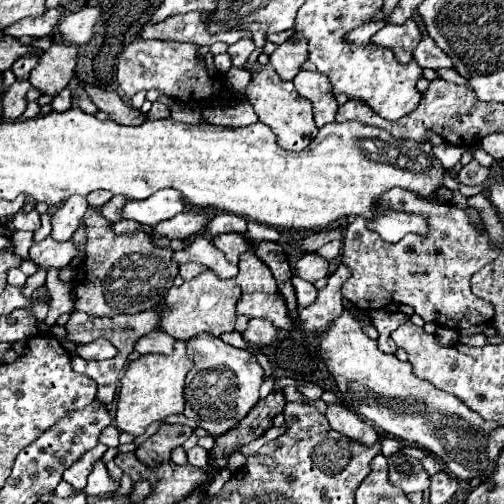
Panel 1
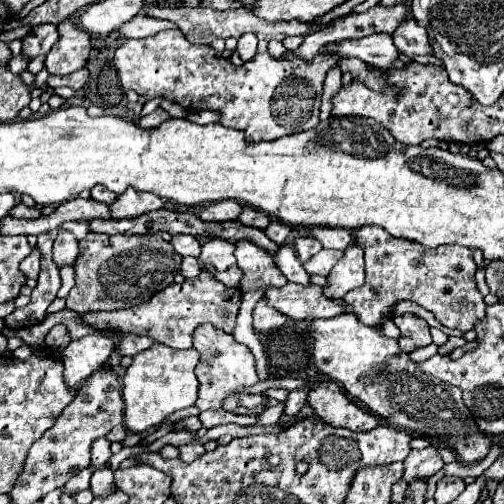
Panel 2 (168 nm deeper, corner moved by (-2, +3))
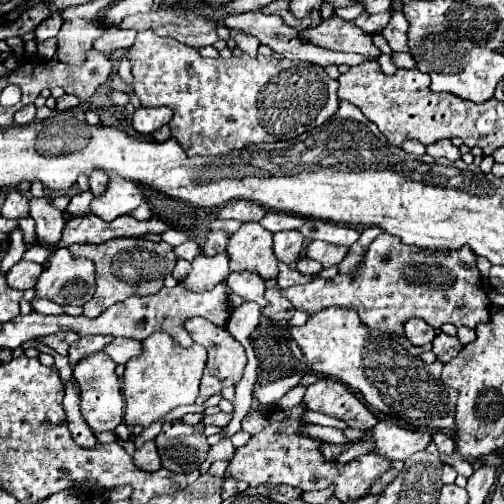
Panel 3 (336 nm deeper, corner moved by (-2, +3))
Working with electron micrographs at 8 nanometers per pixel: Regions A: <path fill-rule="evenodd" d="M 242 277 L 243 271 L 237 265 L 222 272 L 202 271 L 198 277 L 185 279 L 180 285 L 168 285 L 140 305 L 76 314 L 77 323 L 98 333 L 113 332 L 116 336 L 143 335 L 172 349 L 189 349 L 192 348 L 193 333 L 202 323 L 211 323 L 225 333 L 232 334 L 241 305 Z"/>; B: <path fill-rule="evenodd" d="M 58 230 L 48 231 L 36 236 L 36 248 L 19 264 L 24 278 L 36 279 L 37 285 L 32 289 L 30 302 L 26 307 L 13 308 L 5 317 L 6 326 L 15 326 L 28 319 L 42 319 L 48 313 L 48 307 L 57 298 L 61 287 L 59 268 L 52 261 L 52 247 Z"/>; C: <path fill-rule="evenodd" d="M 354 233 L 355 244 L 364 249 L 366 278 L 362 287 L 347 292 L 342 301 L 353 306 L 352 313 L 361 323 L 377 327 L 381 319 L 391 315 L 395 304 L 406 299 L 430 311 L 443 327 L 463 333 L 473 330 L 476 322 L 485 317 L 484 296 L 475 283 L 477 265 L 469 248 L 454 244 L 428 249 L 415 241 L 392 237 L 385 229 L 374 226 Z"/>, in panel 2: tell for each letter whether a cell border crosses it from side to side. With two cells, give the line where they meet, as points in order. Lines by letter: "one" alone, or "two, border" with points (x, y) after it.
A: two, border (213, 272), (213, 275), (227, 286), (241, 290)
B: two, border (36, 248), (40, 253), (39, 270), (36, 278)
C: one

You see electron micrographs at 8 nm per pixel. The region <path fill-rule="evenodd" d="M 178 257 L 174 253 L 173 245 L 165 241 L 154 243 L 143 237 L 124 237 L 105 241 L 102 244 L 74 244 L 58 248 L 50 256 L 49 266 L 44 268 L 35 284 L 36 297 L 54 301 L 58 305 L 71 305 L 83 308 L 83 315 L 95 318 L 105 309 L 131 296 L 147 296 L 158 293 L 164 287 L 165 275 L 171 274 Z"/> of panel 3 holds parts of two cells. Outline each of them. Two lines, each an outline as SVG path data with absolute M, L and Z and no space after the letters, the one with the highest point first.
M124 237L105 241L102 244L74 244L68 249L89 259L94 263L96 289L94 296L82 305L83 315L95 318L105 309L131 296L147 296L158 293L164 287L165 275L171 274L178 257L174 253L173 245L165 241L154 243L143 237Z
M68 247L58 248L50 256L49 266L44 268L35 284L36 297L54 301L58 305L82 307L92 299L96 289L94 263L87 258L76 256Z

